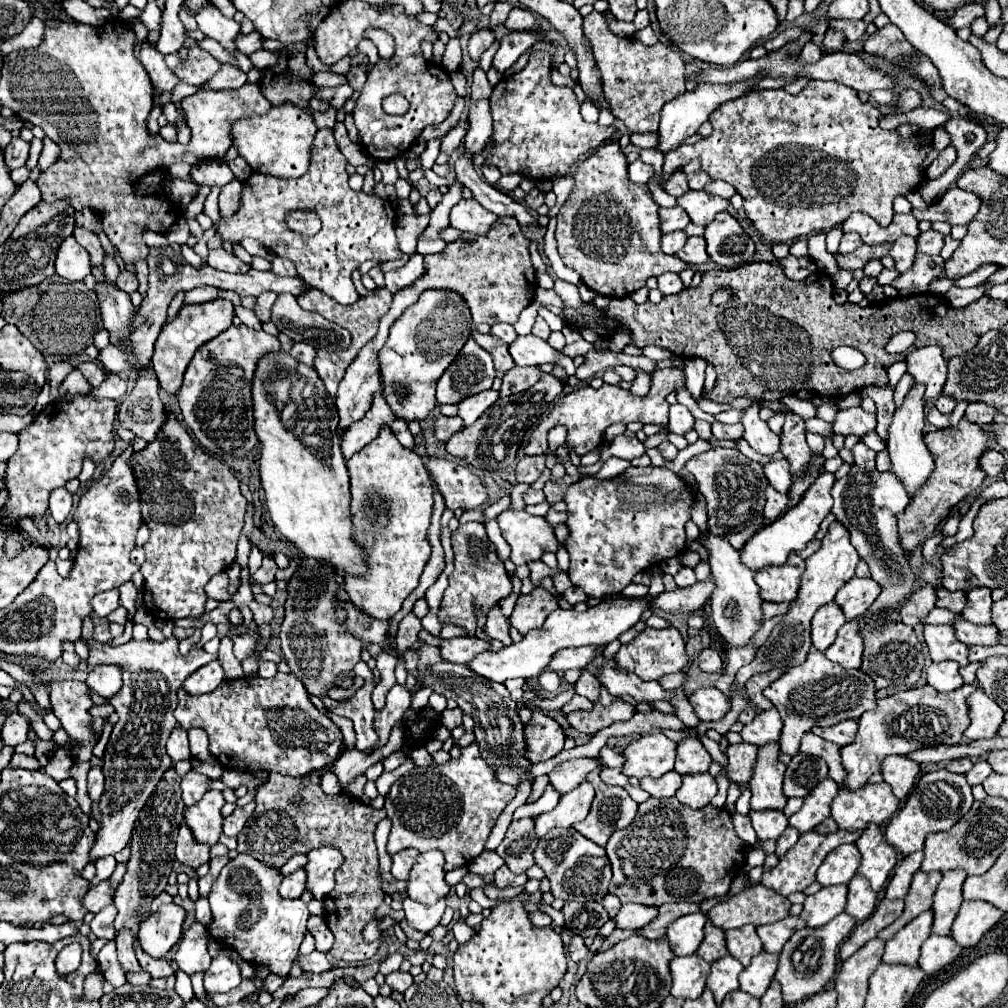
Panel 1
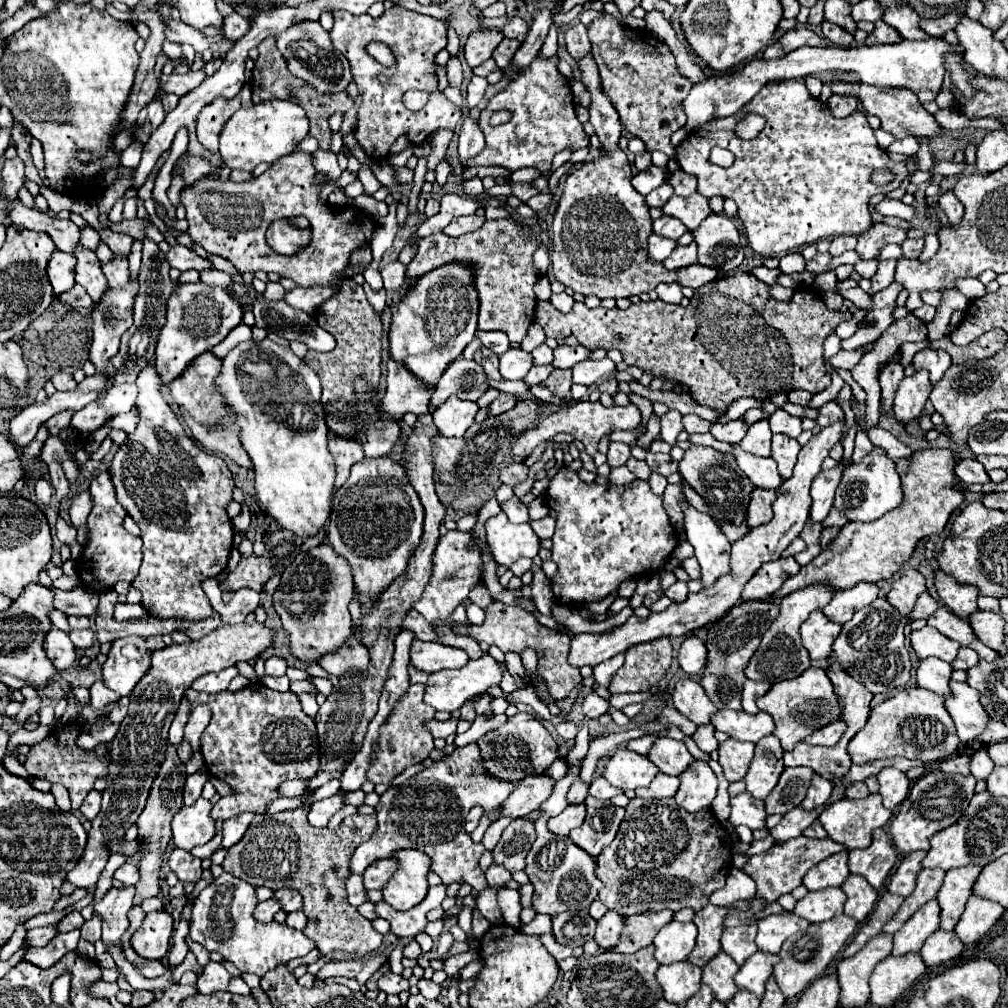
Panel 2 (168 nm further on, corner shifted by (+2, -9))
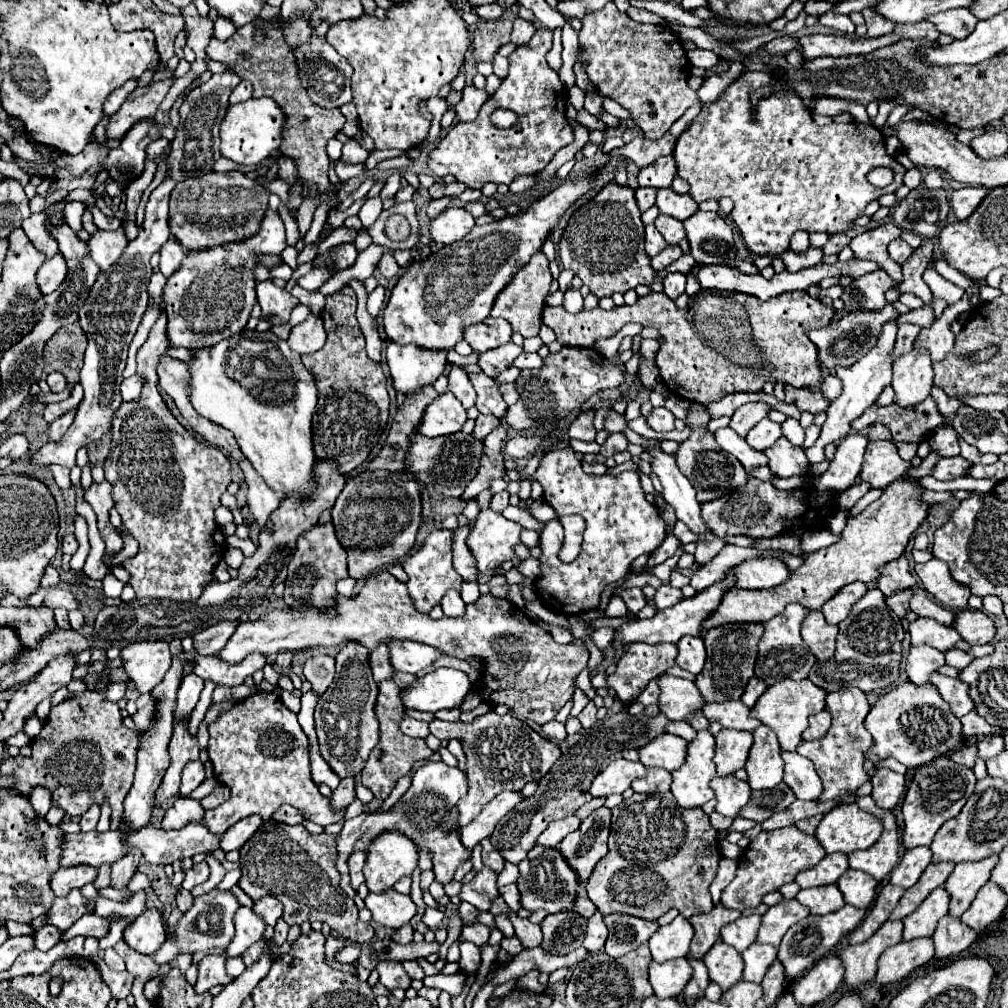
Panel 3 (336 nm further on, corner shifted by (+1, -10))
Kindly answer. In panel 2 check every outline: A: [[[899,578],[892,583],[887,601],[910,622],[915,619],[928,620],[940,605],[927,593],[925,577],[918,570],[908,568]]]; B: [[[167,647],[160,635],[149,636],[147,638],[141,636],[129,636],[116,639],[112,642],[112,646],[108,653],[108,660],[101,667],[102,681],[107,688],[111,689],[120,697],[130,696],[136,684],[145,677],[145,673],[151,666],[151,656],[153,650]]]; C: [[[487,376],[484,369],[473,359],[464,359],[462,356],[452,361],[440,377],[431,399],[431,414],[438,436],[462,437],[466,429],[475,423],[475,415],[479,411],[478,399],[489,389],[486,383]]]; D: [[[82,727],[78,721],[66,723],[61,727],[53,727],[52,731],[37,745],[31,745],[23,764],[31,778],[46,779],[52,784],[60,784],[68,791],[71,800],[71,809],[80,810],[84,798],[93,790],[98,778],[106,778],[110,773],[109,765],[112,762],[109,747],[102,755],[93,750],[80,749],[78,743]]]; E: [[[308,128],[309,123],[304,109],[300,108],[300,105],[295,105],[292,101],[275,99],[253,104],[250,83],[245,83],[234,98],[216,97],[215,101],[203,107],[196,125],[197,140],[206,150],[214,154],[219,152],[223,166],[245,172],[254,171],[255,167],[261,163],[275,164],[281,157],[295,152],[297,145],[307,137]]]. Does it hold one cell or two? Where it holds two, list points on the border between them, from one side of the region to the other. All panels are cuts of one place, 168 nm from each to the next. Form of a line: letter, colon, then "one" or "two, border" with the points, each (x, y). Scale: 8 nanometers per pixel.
A: two, border (926, 592), (922, 592), (915, 599), (907, 616)
B: one
C: two, border (475, 402), (451, 395), (441, 404), (432, 408)
D: one
E: two, border (253, 104), (250, 107), (241, 107), (223, 125), (218, 136), (219, 151)

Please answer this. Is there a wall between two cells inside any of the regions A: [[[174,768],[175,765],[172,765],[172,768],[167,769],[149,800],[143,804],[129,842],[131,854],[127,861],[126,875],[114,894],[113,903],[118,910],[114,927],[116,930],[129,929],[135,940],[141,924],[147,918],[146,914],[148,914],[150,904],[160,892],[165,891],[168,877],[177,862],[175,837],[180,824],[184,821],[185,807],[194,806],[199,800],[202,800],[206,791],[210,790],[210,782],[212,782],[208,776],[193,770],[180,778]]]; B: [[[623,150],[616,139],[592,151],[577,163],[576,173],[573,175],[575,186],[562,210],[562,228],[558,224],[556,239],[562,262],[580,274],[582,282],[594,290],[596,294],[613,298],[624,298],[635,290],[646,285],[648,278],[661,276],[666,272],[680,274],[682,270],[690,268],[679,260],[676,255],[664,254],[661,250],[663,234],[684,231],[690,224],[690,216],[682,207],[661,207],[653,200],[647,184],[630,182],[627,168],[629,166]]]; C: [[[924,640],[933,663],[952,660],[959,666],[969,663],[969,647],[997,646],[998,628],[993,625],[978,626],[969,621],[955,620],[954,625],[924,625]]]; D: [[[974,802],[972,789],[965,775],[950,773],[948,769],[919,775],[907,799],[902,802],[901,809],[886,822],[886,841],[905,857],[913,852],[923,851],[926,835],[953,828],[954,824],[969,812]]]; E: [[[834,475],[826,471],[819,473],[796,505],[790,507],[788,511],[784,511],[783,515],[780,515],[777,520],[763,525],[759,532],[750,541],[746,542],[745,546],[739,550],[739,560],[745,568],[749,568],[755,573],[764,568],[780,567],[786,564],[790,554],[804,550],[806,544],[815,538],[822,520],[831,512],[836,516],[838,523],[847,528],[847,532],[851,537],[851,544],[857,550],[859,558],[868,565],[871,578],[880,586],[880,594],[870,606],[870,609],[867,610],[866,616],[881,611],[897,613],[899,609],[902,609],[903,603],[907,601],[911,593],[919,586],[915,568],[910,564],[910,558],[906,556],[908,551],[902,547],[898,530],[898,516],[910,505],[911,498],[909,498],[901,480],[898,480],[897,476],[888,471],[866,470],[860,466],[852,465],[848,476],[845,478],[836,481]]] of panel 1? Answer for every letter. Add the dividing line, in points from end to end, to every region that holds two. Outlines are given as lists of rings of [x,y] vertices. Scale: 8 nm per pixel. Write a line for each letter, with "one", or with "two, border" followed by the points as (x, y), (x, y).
A: two, border (181, 778), (180, 797), (185, 806)
B: two, border (661, 207), (658, 210), (658, 218), (659, 227), (663, 233)
C: two, border (953, 625), (954, 634), (968, 647)
D: one
E: two, border (835, 480), (830, 490), (832, 500), (831, 511)

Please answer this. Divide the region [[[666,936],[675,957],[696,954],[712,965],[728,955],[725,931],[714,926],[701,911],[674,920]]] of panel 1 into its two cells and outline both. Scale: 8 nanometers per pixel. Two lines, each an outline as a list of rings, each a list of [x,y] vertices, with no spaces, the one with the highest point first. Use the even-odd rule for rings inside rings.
[[[701,911],[674,920],[666,930],[667,940],[675,957],[695,954],[704,940],[704,926],[709,918]]]
[[[707,921],[704,926],[704,932],[704,940],[702,940],[702,943],[695,954],[700,956],[700,958],[703,958],[708,964],[712,965],[712,963],[716,962],[719,958],[728,955],[725,931],[714,926],[712,921]]]

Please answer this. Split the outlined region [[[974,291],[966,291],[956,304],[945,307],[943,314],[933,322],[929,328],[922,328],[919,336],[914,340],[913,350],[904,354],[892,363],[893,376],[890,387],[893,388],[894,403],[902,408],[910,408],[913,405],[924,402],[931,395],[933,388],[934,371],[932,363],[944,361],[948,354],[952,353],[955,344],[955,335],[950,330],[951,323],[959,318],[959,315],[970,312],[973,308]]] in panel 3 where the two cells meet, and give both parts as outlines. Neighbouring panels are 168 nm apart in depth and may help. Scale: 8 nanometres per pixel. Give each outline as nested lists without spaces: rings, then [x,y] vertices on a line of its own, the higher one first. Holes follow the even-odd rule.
[[[966,291],[956,304],[945,307],[943,314],[929,328],[922,328],[914,340],[913,349],[926,350],[932,363],[944,361],[952,353],[955,344],[955,335],[950,330],[951,323],[959,315],[974,309],[971,302],[973,294],[974,291]]]
[[[911,350],[892,363],[894,403],[902,408],[924,402],[931,395],[934,371],[932,360],[926,350]]]

